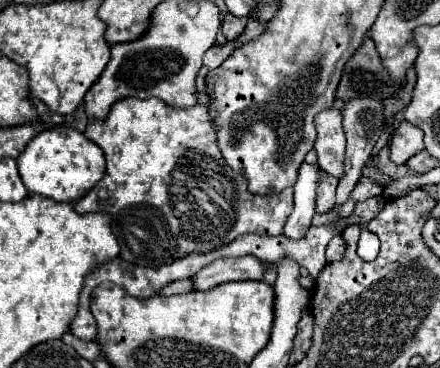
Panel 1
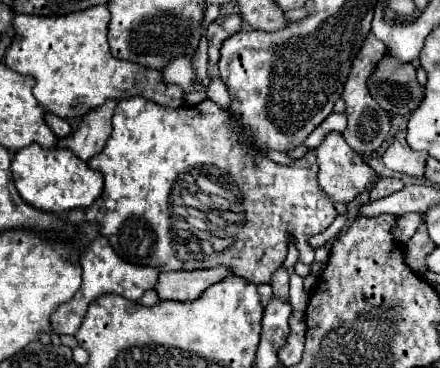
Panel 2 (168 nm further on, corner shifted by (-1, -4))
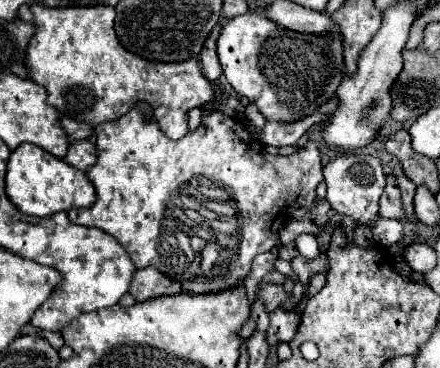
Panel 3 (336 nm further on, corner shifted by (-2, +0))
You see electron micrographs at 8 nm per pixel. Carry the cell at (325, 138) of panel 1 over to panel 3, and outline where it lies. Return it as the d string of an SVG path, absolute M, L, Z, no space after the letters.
M345 154L335 156L323 168L325 184L327 184L327 202L331 208L343 216L353 218L357 224L373 224L379 218L379 198L385 190L385 172L377 158L361 156L361 154Z

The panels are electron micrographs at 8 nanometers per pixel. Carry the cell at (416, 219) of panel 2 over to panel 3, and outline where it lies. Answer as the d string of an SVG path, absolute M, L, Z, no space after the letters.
M379 218L373 226L371 226L373 238L377 244L381 246L391 246L395 242L401 240L401 232L403 232L403 224L399 220L387 220L387 218Z

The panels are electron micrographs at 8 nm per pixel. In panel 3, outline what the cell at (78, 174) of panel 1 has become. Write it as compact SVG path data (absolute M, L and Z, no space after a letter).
M21 144L11 152L7 164L5 192L9 200L29 216L53 216L57 212L67 212L71 208L87 208L93 204L93 184L89 184L85 172L69 168L65 160L57 160L53 154L41 150L35 144Z

